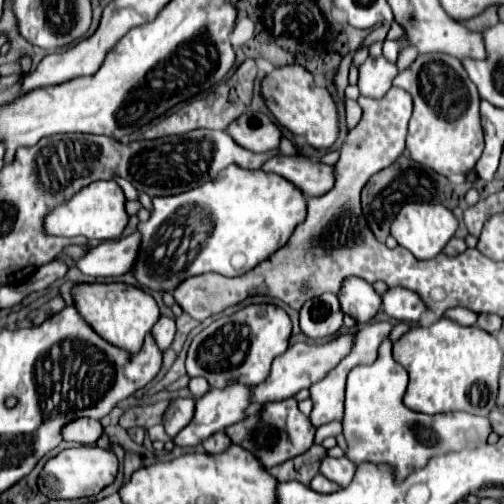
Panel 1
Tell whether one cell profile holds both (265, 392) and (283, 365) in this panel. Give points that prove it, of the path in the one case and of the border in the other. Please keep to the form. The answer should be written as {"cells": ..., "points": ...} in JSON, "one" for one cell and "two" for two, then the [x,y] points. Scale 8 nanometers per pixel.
{"cells":"one","points":[[283,378],[290,369]]}

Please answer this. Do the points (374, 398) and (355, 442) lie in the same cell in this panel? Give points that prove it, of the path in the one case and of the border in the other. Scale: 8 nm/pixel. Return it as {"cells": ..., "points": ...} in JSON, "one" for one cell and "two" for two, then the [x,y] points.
{"cells":"one","points":[[366,417]]}

